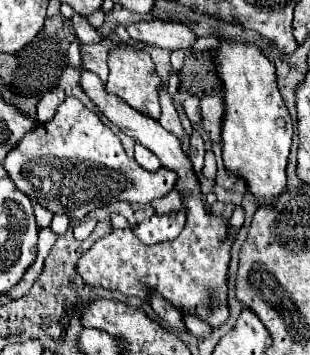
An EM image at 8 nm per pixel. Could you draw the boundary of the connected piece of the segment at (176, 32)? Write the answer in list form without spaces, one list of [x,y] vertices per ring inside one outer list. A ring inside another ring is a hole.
[[[151,18],[127,24],[127,32],[133,40],[143,44],[155,44],[167,50],[189,50],[195,42],[195,34],[173,20]]]

